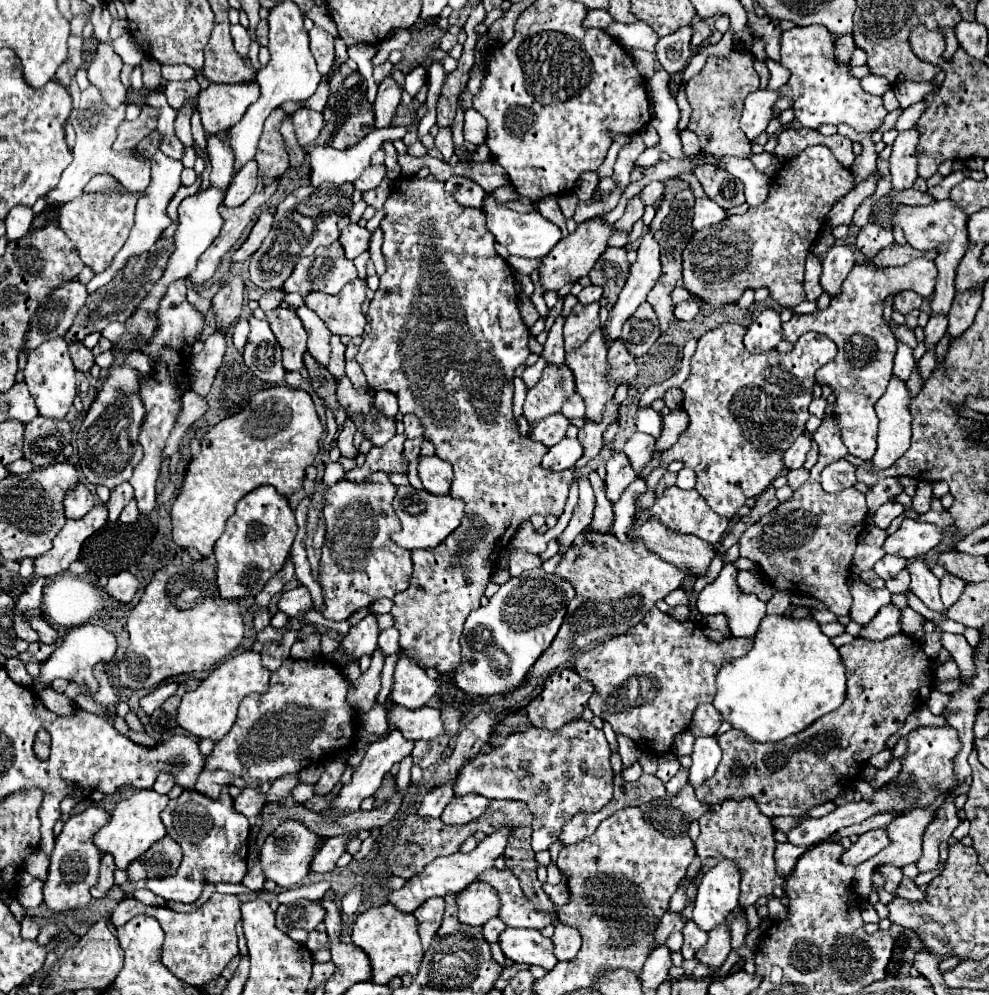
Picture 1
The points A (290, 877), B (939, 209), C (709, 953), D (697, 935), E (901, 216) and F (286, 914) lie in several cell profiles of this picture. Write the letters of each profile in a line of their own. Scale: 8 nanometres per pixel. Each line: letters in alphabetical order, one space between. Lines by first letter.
A
B E
C
D
F

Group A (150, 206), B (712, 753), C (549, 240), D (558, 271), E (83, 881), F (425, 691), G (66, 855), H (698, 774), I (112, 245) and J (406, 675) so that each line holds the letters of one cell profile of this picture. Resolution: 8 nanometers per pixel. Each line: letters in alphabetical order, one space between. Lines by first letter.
A
B H
C
D
E G
F J
I

